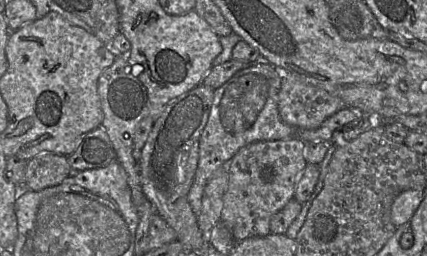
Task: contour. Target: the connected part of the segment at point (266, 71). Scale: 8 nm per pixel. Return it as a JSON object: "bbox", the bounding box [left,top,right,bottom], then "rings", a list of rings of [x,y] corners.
{"bbox":[188,57,363,215],"rings":[[[259,57],[244,69],[239,70],[223,85],[214,90],[214,99],[207,123],[199,141],[199,157],[195,176],[188,192],[188,202],[196,215],[202,207],[204,187],[210,176],[221,166],[227,166],[231,158],[244,146],[257,141],[300,139],[304,143],[326,141],[332,143],[333,133],[363,113],[358,108],[344,108],[328,117],[315,129],[300,129],[282,121],[278,109],[278,93],[282,83],[282,72]]]}

